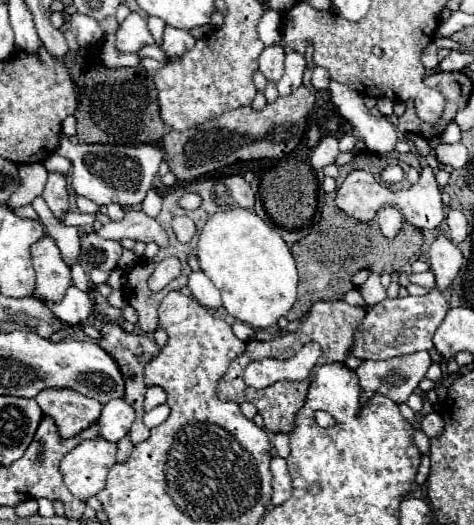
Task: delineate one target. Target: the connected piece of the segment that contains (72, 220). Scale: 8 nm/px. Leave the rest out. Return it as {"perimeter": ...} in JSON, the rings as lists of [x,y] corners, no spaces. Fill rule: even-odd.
{"perimeter":[[[68,213],[64,219],[64,225],[92,225],[98,219],[98,215],[84,215],[84,213]]]}

